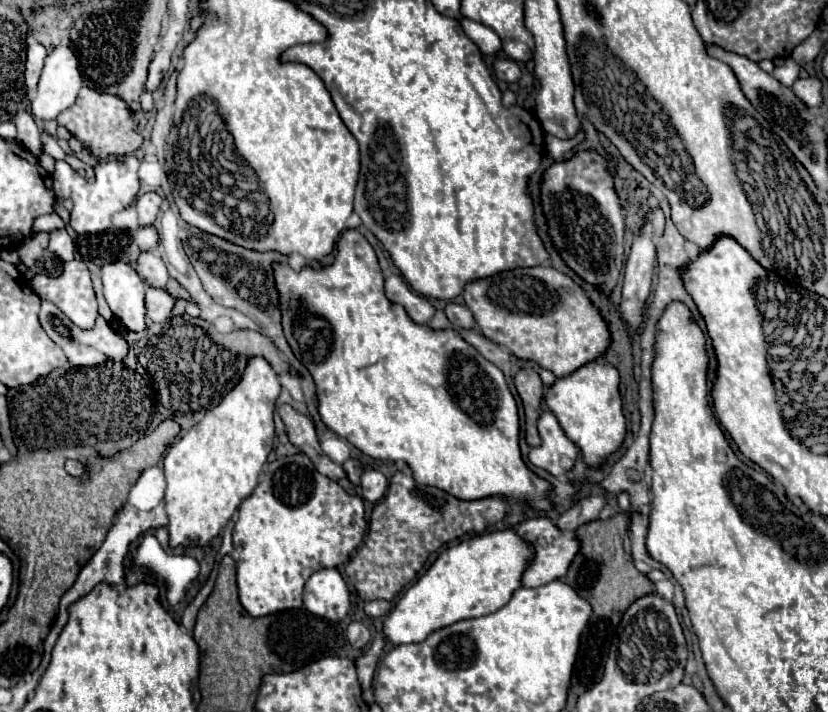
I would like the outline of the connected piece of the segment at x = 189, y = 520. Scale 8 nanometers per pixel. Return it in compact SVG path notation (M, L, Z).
M251 358L247 364L247 370L241 378L241 382L221 400L217 408L207 412L207 416L195 424L181 440L171 444L169 452L163 458L163 470L165 470L165 510L169 518L169 546L207 546L231 520L231 516L237 512L239 504L253 492L253 488L259 482L259 474L263 464L267 462L267 456L273 448L275 438L275 426L273 426L273 412L275 412L275 400L281 392L281 384L277 378L277 372L265 358Z

